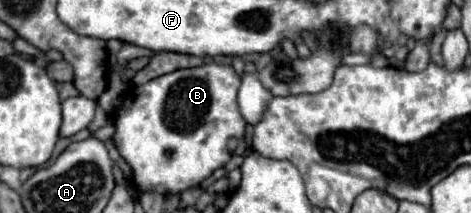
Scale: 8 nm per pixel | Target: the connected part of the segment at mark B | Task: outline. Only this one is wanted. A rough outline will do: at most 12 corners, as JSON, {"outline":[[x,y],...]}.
{"outline":[[229,64],[137,86],[115,144],[141,192],[199,186],[245,152]]}

